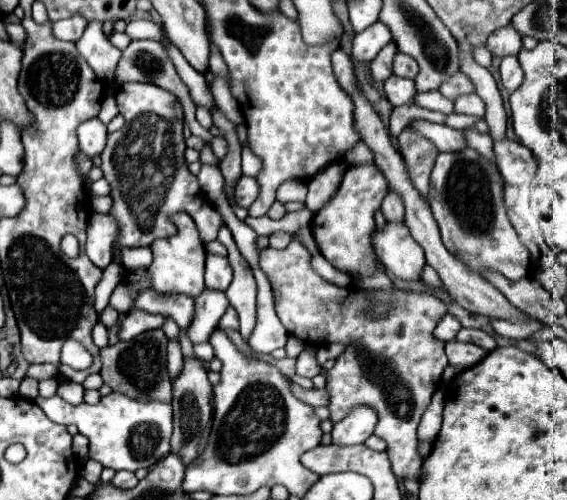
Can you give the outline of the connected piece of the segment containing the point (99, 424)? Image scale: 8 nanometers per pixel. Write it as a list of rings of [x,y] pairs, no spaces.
[[[109,393],[99,399],[99,403],[89,405],[71,405],[63,397],[37,397],[35,403],[43,409],[43,413],[61,425],[77,425],[79,433],[89,437],[89,457],[99,461],[103,467],[111,467],[115,471],[127,469],[137,471],[141,467],[151,467],[165,455],[169,455],[169,437],[171,437],[171,403],[163,401],[141,401],[127,397],[123,393]]]

